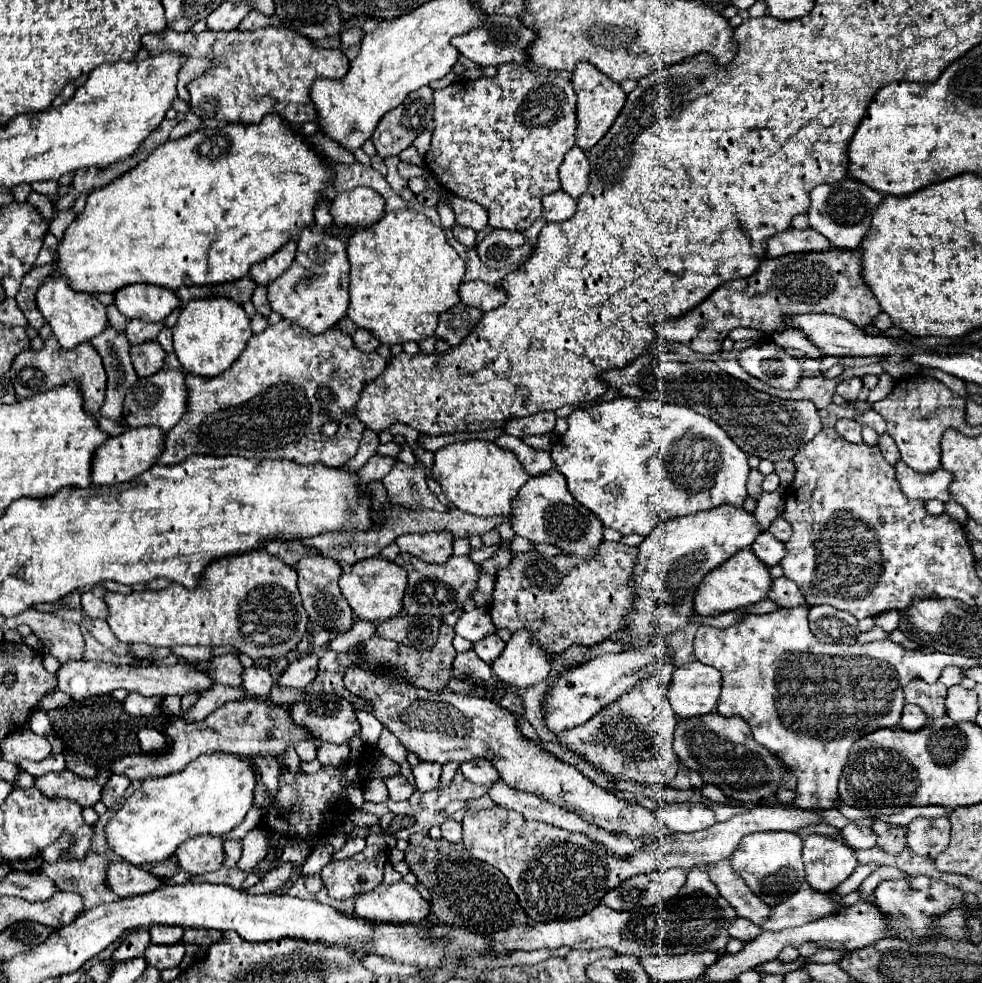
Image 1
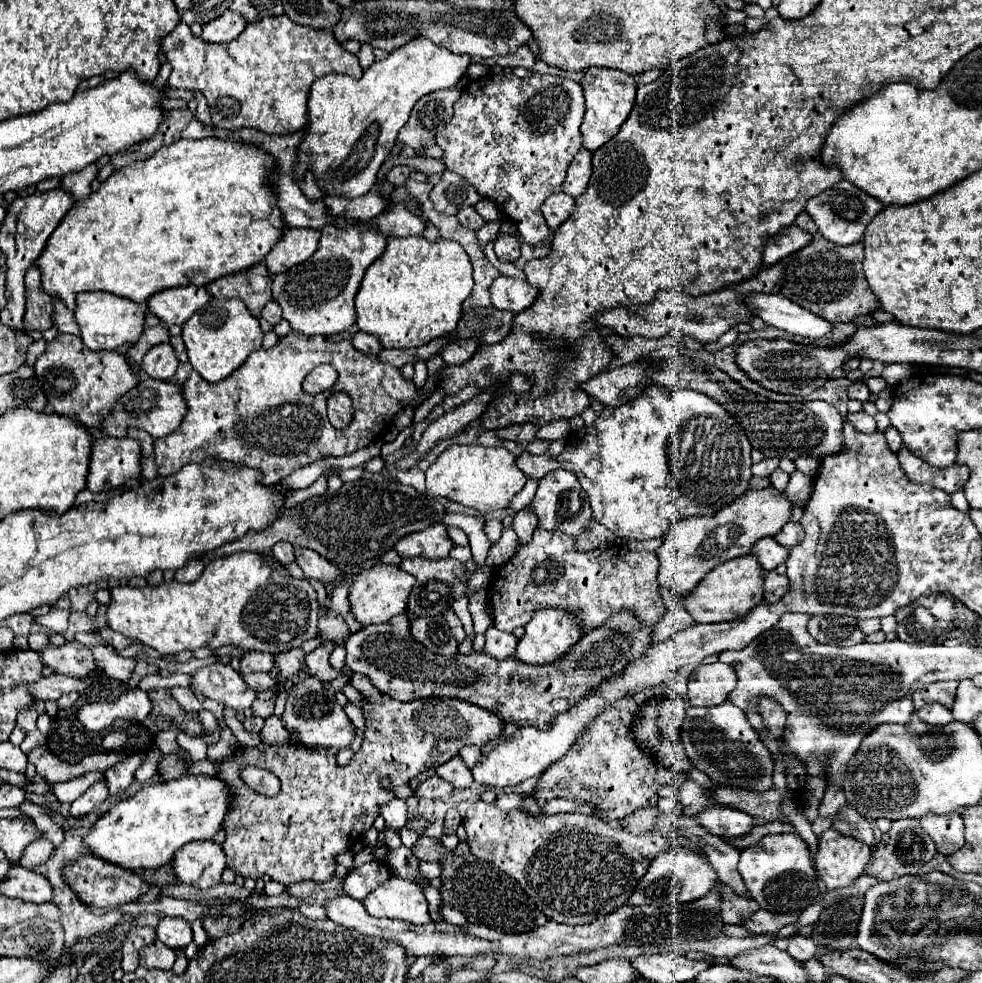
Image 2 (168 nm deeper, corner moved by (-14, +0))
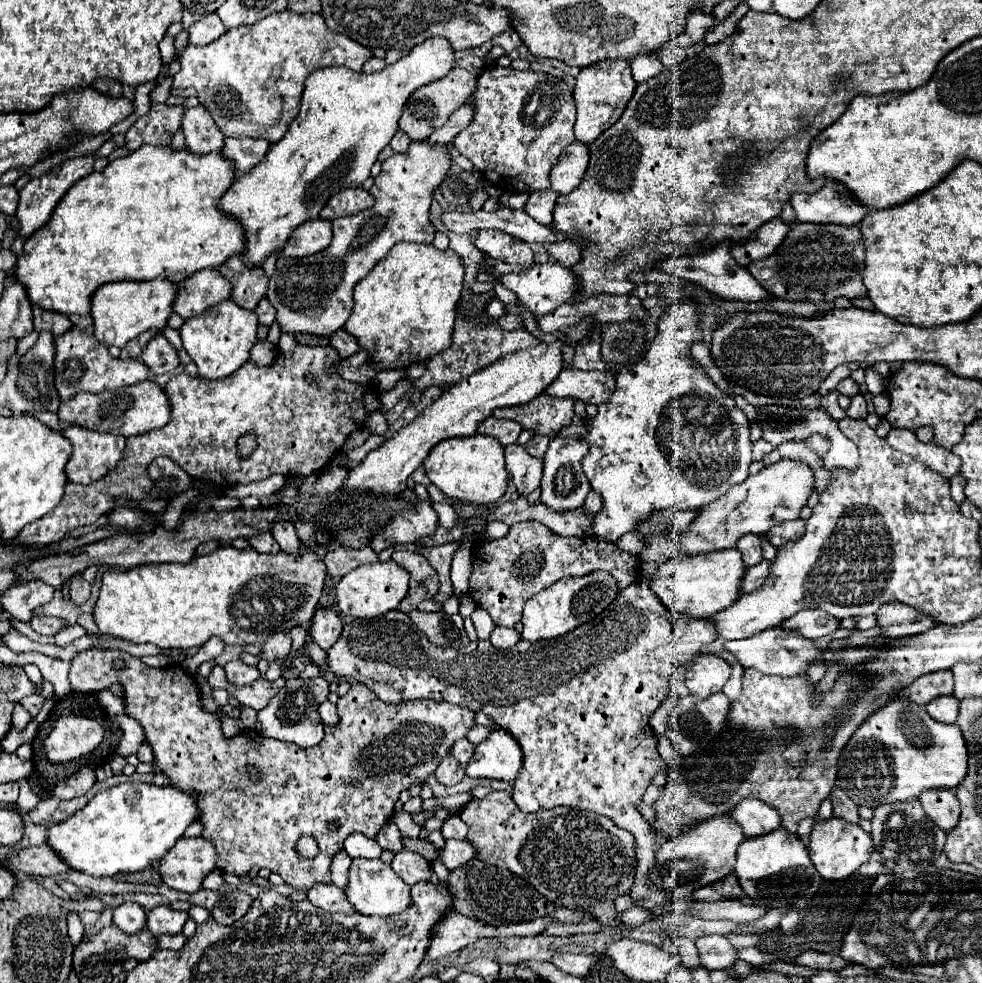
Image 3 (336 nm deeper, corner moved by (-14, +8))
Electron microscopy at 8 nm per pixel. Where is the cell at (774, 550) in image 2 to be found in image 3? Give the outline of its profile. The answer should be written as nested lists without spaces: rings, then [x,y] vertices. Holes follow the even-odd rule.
[[[746,534],[746,536],[742,536],[742,540],[738,540],[736,548],[742,552],[746,566],[756,566],[764,560],[762,540],[764,540],[764,536],[758,536],[758,534]]]

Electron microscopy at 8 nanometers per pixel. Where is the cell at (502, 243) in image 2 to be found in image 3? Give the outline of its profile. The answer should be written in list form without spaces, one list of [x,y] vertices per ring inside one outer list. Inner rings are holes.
[[[486,230],[478,232],[474,240],[476,248],[496,260],[512,262],[512,264],[526,264],[532,262],[532,250],[522,240],[514,240],[514,236],[502,230]]]

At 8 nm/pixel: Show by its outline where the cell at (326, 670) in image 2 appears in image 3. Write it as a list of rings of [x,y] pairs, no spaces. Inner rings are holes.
[[[320,608],[314,614],[314,624],[310,626],[310,636],[322,650],[328,650],[340,638],[342,626],[344,624],[342,624],[342,620],[340,620],[336,610]]]

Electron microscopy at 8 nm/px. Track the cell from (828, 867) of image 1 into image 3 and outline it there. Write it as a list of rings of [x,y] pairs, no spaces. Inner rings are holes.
[[[842,818],[818,820],[808,836],[808,852],[814,862],[818,874],[826,880],[842,880],[848,878],[854,870],[858,870],[864,862],[868,862],[872,854],[872,838],[858,824],[850,824]]]

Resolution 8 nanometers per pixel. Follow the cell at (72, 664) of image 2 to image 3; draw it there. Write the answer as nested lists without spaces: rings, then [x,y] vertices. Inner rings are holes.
[[[88,648],[84,652],[78,652],[74,658],[72,658],[72,664],[70,664],[70,684],[72,684],[72,690],[78,690],[78,692],[98,692],[100,688],[108,688],[110,684],[114,684],[114,680],[118,680],[122,686],[124,686],[124,696],[126,696],[126,714],[136,718],[144,732],[146,732],[146,740],[148,744],[152,746],[154,750],[154,764],[158,766],[160,772],[164,772],[168,778],[170,778],[170,784],[172,786],[180,786],[184,790],[194,790],[198,794],[198,808],[200,808],[200,820],[204,822],[204,832],[202,836],[206,840],[210,840],[216,850],[218,850],[218,868],[224,870],[224,872],[230,872],[230,874],[236,874],[236,876],[246,876],[252,868],[268,868],[276,874],[280,874],[284,878],[286,884],[294,886],[294,888],[310,888],[314,884],[328,884],[330,882],[330,864],[332,864],[332,858],[334,854],[338,854],[342,850],[342,844],[344,840],[352,834],[352,832],[362,832],[370,838],[374,838],[374,832],[378,832],[378,828],[390,820],[392,816],[392,810],[394,810],[394,804],[400,796],[402,790],[410,788],[412,784],[418,784],[422,782],[424,778],[432,776],[436,766],[440,764],[442,758],[448,756],[450,748],[454,746],[456,740],[464,738],[468,734],[468,730],[474,728],[476,724],[476,712],[464,708],[464,706],[456,706],[456,704],[450,704],[450,702],[436,702],[436,700],[408,700],[408,702],[398,702],[398,704],[384,704],[382,700],[378,700],[374,696],[374,692],[370,692],[364,684],[354,684],[350,688],[350,692],[338,700],[338,714],[340,714],[340,726],[338,728],[332,728],[332,726],[326,726],[326,740],[322,740],[320,744],[312,746],[312,748],[302,748],[298,744],[290,744],[290,742],[280,742],[280,740],[274,740],[274,738],[266,738],[262,734],[258,734],[256,730],[248,730],[244,734],[238,734],[238,738],[224,738],[222,734],[222,728],[220,728],[220,718],[214,716],[214,714],[206,714],[200,706],[200,694],[198,694],[198,688],[196,688],[196,682],[190,674],[186,674],[180,666],[168,666],[168,668],[150,668],[146,666],[140,658],[136,656],[130,656],[124,652],[124,660],[128,662],[128,670],[114,670],[112,668],[112,662],[120,658],[120,652],[118,650],[102,650],[102,648]],[[246,766],[256,766],[260,768],[262,772],[262,782],[252,782],[248,776],[246,776]],[[302,836],[312,836],[316,842],[318,842],[318,856],[314,858],[302,858],[298,852],[296,852],[296,842],[302,838]]]

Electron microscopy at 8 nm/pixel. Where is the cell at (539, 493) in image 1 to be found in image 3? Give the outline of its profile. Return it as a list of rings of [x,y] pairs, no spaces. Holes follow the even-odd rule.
[[[554,436],[544,454],[544,476],[542,476],[542,498],[540,502],[556,512],[572,512],[582,508],[586,494],[590,492],[590,484],[582,472],[580,460],[586,454],[588,444],[584,438],[560,438]]]

